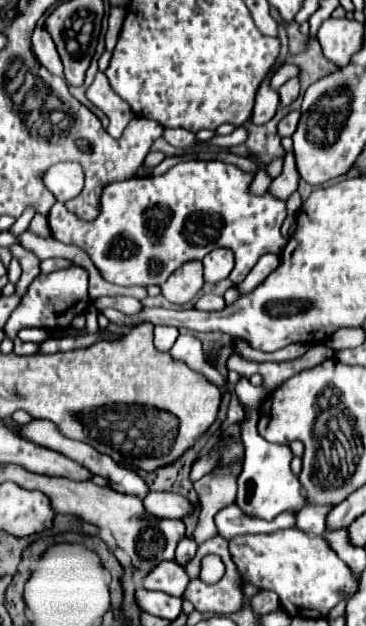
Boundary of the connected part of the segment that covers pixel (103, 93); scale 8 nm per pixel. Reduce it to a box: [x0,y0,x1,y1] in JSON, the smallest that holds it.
[85,72,135,138]

